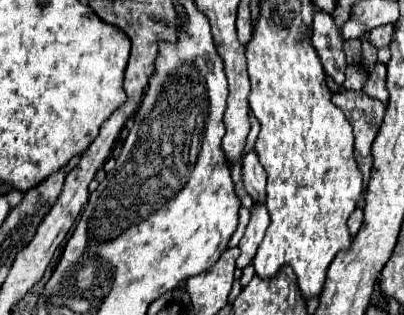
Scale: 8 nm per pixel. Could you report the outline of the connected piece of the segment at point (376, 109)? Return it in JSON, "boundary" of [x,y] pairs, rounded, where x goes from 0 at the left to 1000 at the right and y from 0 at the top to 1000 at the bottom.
{"boundary":[[[869,286],[824,298],[824,330],[849,349],[864,394],[874,400],[879,508],[889,521],[889,540],[899,546],[899,584],[908,584],[918,546],[918,457],[948,387],[953,330],[913,311],[903,292]]]}

